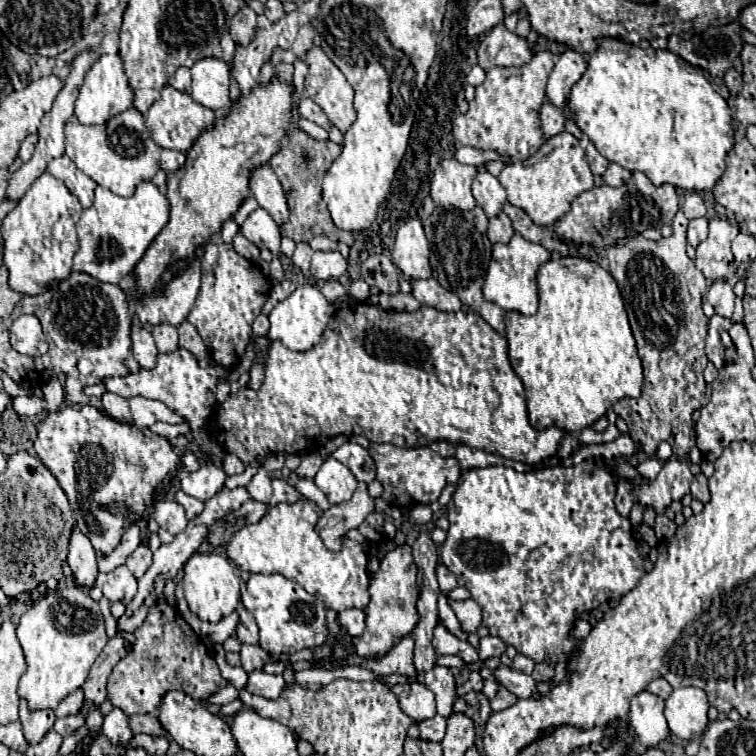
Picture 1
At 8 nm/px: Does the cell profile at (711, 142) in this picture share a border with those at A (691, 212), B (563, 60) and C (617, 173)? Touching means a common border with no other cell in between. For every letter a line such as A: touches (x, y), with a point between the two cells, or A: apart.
A: touches (693, 191)
B: touches (576, 81)
C: touches (621, 166)

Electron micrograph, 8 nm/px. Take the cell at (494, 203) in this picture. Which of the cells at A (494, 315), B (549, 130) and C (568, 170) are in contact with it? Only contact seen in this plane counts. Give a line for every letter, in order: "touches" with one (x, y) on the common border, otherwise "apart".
A: touches (484, 213)
B: apart
C: touches (503, 187)

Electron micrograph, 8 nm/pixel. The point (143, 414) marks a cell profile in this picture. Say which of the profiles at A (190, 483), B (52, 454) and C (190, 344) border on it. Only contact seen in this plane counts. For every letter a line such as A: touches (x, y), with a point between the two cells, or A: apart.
A: apart
B: touches (138, 426)
C: apart

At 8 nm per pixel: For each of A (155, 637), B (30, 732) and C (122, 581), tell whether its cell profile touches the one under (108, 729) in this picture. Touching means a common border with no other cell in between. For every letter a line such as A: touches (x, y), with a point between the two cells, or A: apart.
A: touches (121, 710)
B: apart
C: apart

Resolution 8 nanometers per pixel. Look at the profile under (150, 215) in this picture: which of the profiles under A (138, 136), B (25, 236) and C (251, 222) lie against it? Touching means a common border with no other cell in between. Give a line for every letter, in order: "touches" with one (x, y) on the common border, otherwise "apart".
A: touches (119, 194)
B: touches (77, 240)
C: apart

